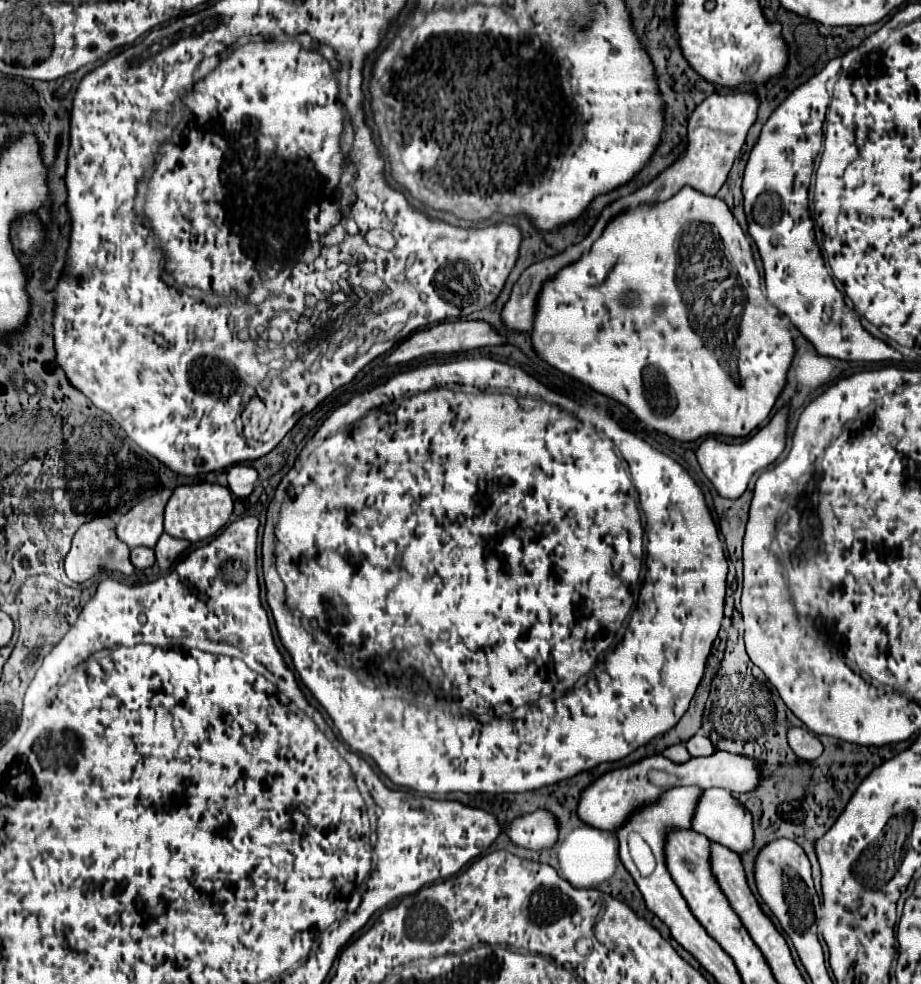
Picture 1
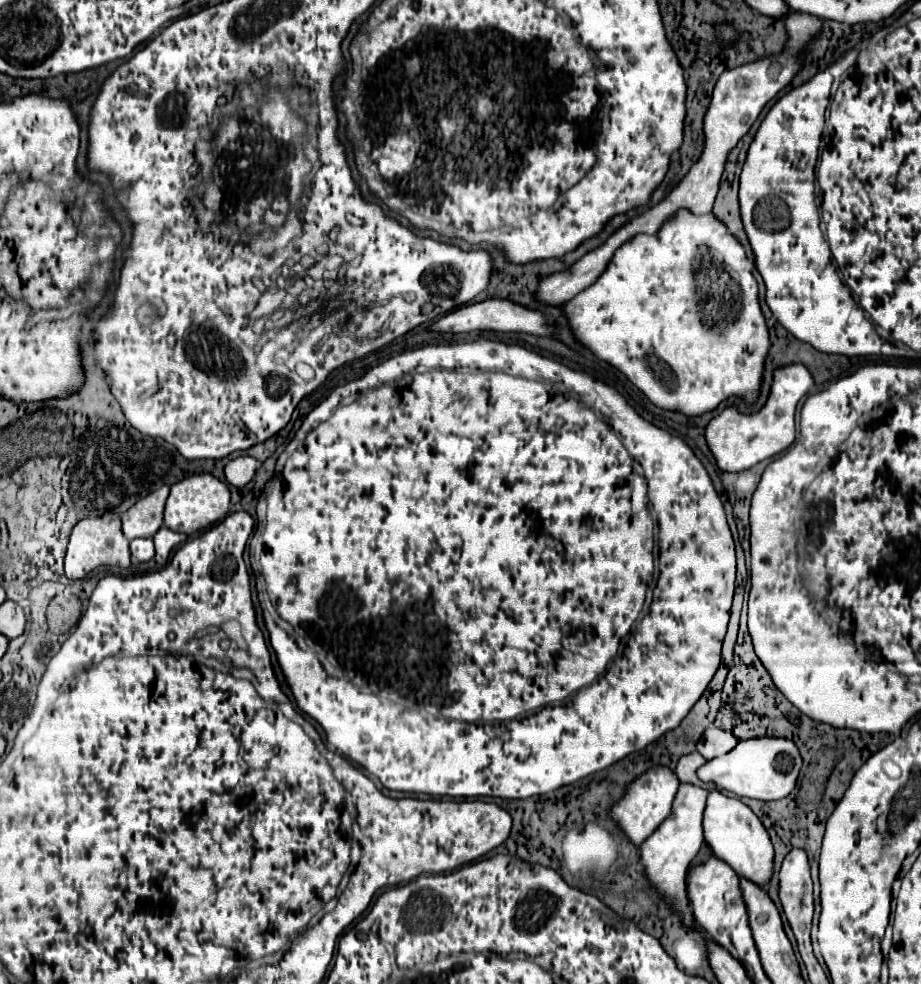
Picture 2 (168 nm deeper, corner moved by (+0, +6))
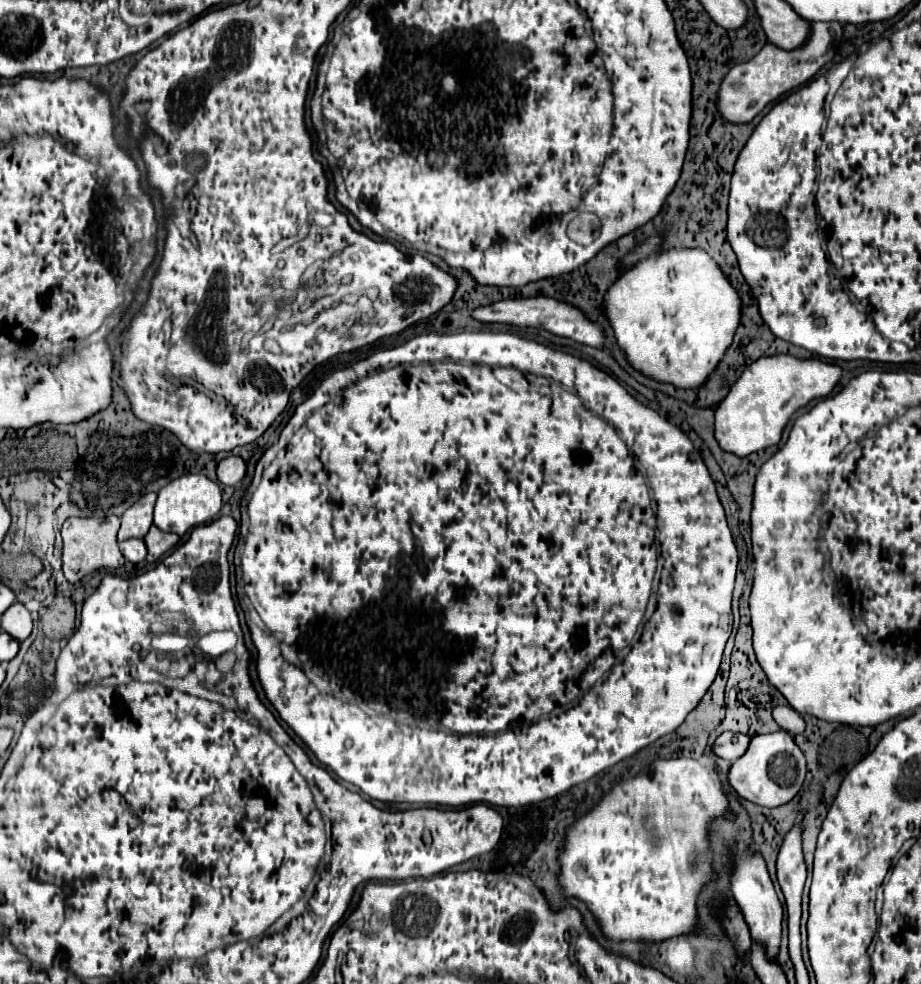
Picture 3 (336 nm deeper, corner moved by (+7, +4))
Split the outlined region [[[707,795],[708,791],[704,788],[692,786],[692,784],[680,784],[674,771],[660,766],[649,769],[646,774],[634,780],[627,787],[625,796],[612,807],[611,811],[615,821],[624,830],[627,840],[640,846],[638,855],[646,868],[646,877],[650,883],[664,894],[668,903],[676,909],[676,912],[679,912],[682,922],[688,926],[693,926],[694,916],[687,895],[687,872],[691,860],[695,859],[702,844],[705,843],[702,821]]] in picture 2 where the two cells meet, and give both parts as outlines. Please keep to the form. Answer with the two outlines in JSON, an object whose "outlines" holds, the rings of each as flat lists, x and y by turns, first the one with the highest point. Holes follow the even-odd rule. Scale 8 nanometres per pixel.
{"outlines":[[[660,766,649,769,627,787,625,796,612,807,612,815,624,830,627,840,635,845,642,845,659,828,672,812,672,804,679,788,679,780,674,771]],[[680,784,672,804,671,815,644,844,640,845,638,852,650,883,664,894,668,903,679,912,682,922,688,926,693,926,694,916,687,895,687,872,691,860,695,859,702,844,705,843,702,821,707,795,708,791,704,788]]]}

